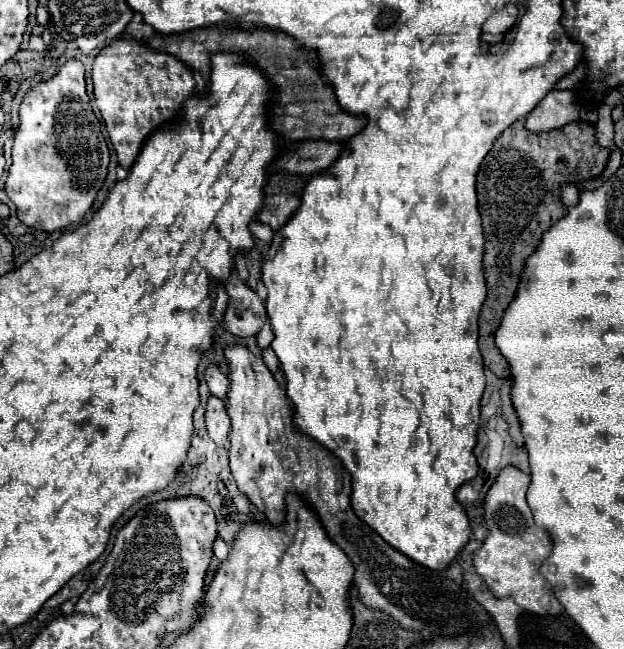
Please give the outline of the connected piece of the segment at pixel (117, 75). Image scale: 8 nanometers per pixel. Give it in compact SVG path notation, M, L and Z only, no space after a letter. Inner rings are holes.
M118 38L102 48L94 60L92 84L96 106L106 124L108 136L114 144L118 164L126 170L136 162L142 144L156 130L174 122L186 102L194 94L192 70L178 58L154 52L138 40Z

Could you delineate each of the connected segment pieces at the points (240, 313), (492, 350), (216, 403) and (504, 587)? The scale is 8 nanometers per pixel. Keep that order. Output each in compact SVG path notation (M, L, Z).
M232 270L224 288L228 294L228 306L222 318L222 328L238 338L256 336L268 322L264 302L246 282L238 278L236 270Z
M512 124L484 158L478 172L478 210L486 236L484 276L488 284L488 298L480 312L480 350L484 364L502 380L510 378L510 366L494 344L494 332L500 326L506 306L512 302L522 266L526 258L538 248L542 234L566 214L560 200L562 184L576 184L598 178L608 164L608 150L598 146L594 128L588 124L570 124L562 130L546 134L528 134L524 126Z
M210 396L210 400L208 400L206 430L208 430L208 436L214 438L214 442L218 446L222 446L224 440L228 438L228 434L230 434L230 418L226 414L226 406L216 396Z
M506 466L490 488L484 504L484 520L490 528L482 548L474 552L474 568L484 578L486 586L496 598L512 596L518 606L538 616L560 616L564 612L562 604L552 592L552 586L542 578L538 566L550 556L552 538L548 530L534 524L530 506L526 502L526 490L530 476L522 474L514 466Z

